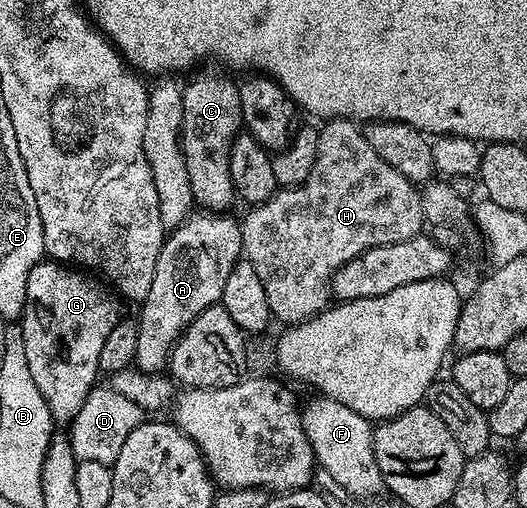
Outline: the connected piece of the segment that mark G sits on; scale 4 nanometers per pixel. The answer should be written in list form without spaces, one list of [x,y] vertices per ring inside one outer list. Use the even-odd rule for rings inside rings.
[[[60,262],[36,264],[27,278],[25,309],[19,321],[23,330],[23,347],[27,349],[27,366],[31,370],[31,378],[35,378],[35,386],[39,386],[39,394],[43,394],[43,402],[47,402],[47,410],[51,410],[51,418],[57,426],[65,426],[73,421],[88,395],[95,389],[103,342],[123,318],[123,312],[117,305],[118,297],[104,283],[101,285],[96,282],[101,283],[92,275]]]

